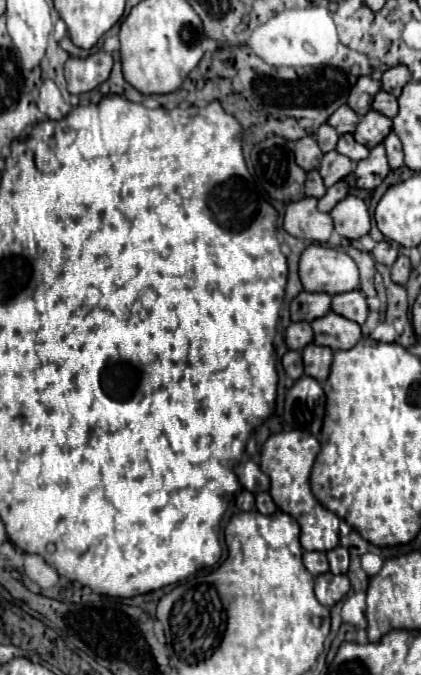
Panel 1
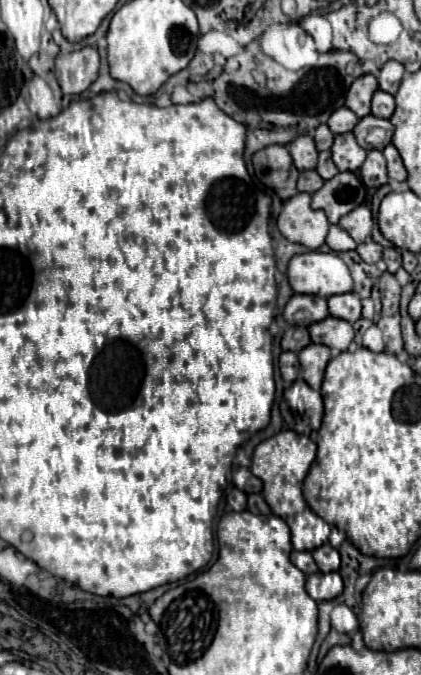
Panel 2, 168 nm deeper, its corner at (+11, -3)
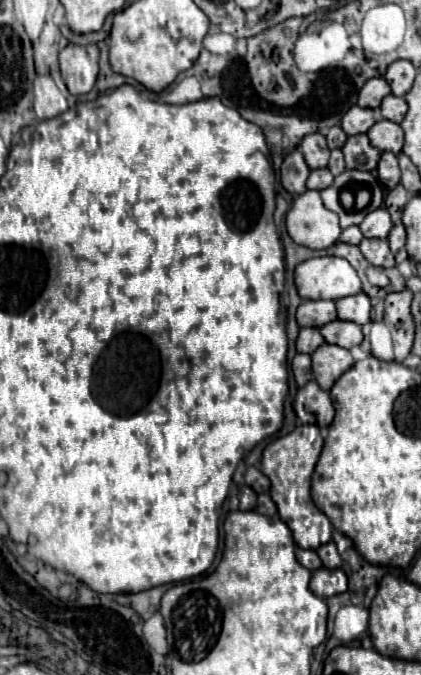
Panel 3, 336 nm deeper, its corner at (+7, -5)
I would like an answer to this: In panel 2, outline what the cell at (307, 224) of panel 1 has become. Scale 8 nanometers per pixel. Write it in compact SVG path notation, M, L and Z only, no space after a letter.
M295 194L289 198L277 218L277 226L289 242L299 242L309 250L317 250L325 244L331 224L323 210L311 210L309 204L309 194Z

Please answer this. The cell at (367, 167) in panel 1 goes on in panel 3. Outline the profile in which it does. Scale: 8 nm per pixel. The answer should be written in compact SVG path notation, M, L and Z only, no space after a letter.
M383 152L381 160L379 160L379 166L377 166L377 174L379 174L379 180L385 188L395 188L401 180L401 172L399 172L399 164L397 164L397 154L393 152Z

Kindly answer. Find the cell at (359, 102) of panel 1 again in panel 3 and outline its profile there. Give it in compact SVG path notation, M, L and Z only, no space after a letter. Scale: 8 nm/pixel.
M371 78L365 82L365 86L359 92L359 106L363 108L379 108L381 100L391 94L391 88L385 78Z

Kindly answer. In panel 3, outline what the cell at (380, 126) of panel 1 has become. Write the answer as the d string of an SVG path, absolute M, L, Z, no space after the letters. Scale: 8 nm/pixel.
M379 120L367 134L371 138L371 144L381 152L391 150L397 154L403 148L403 130L391 120Z

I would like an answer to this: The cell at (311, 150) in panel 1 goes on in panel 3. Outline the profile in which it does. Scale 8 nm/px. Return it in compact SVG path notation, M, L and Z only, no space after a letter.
M307 134L303 138L303 142L299 144L299 150L303 152L305 160L307 160L307 166L311 170L315 168L325 168L327 162L329 162L329 148L327 148L327 142L325 142L325 136L323 134Z

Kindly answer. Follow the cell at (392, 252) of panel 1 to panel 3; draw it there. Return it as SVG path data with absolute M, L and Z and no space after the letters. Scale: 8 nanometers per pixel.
M363 238L359 248L361 248L361 254L369 260L369 264L379 266L379 268L393 268L395 266L395 258L393 258L393 252L389 250L387 240Z

